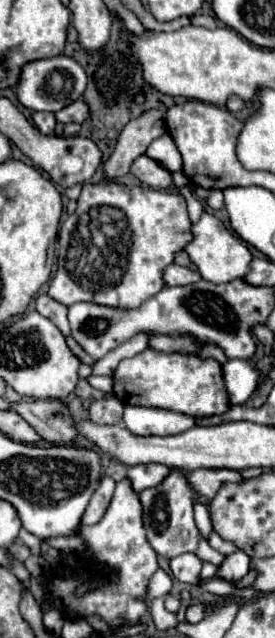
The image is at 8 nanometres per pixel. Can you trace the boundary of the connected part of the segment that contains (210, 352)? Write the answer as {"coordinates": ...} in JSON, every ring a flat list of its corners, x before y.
{"coordinates":[[205,344,199,356,201,356,201,358,215,358,215,360,217,360,217,362,221,362,221,364,225,364,225,362,227,362,227,356,225,356,223,348,221,348,221,346,217,346,217,344]]}

